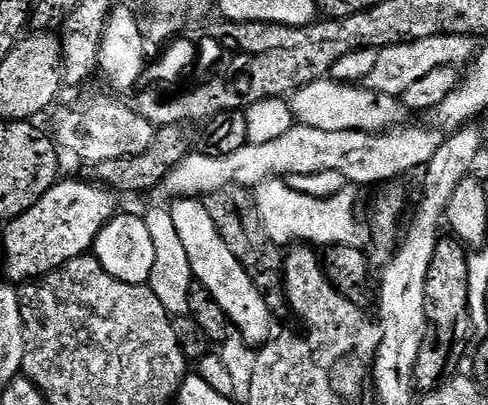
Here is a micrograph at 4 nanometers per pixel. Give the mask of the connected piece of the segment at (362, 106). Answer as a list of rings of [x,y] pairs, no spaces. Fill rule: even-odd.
[[[322,79],[302,89],[296,89],[287,104],[293,112],[292,120],[298,125],[319,128],[322,131],[359,131],[384,133],[404,126],[411,117],[410,109],[398,98],[386,93],[376,93],[357,83],[342,83],[334,79]]]

